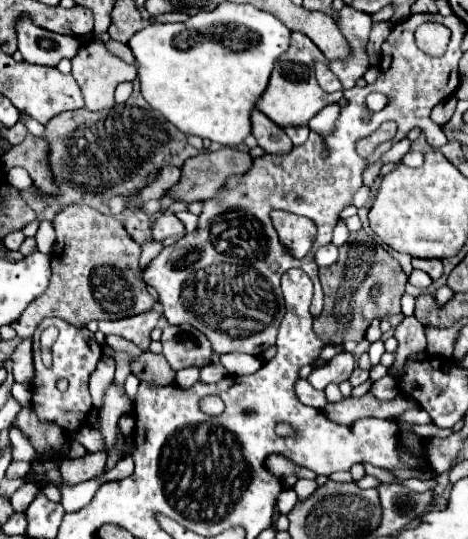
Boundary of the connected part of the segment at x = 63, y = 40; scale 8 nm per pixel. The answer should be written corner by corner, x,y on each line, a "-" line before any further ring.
21,17
17,23
17,37
19,37
19,51
23,61
35,65
57,67
61,59
73,59
81,41
71,35
59,35
35,27
27,17

